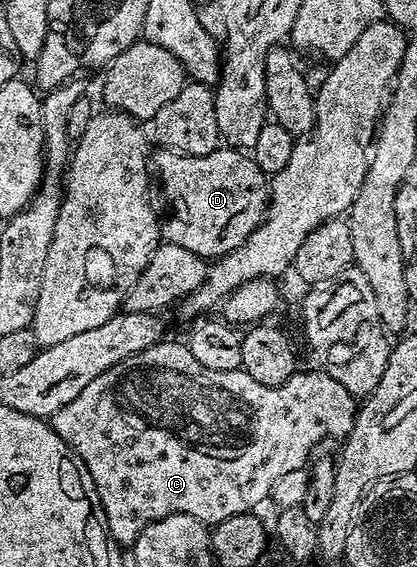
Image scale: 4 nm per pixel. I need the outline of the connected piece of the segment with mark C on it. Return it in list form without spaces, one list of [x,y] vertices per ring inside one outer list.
[[[167,338],[132,356],[125,357],[113,366],[109,366],[101,374],[97,374],[71,402],[52,413],[49,417],[49,423],[51,429],[71,447],[75,459],[79,461],[82,471],[93,489],[98,511],[101,513],[101,519],[110,539],[116,545],[124,544],[127,546],[139,535],[139,530],[143,525],[151,523],[152,520],[160,520],[173,512],[192,516],[211,526],[220,524],[225,518],[236,516],[238,512],[251,512],[254,509],[254,504],[268,499],[273,482],[277,478],[281,478],[281,474],[289,474],[289,470],[304,467],[307,452],[313,451],[326,436],[346,438],[355,425],[356,397],[352,396],[349,390],[345,390],[345,386],[341,386],[341,382],[337,382],[337,378],[329,378],[329,374],[325,374],[322,370],[314,371],[296,370],[292,372],[285,383],[278,384],[276,388],[261,386],[261,382],[249,378],[249,374],[239,368],[221,370],[220,372],[207,370],[201,366],[200,362],[197,362],[196,358],[193,358],[186,343],[174,344],[170,338]]]

